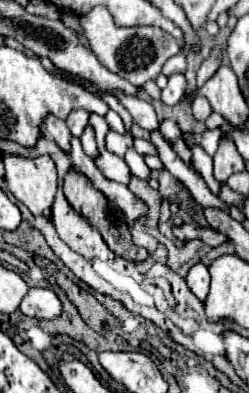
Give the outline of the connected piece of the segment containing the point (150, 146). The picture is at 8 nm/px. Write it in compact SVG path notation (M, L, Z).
M134 138L133 147L142 156L146 154L150 154L150 155L158 154L158 151L156 150L156 147L154 146L154 144L144 139Z

